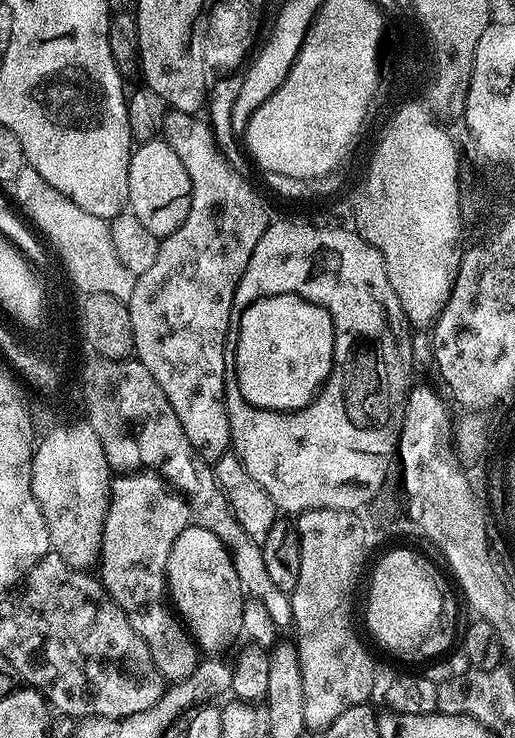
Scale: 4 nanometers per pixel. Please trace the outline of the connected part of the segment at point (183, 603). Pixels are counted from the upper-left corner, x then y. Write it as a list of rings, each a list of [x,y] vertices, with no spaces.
[[[180,531],[174,542],[170,542],[170,551],[162,566],[162,586],[170,615],[180,625],[187,651],[196,652],[204,666],[214,666],[231,657],[246,631],[242,618],[244,595],[234,570],[230,570],[211,537]]]

